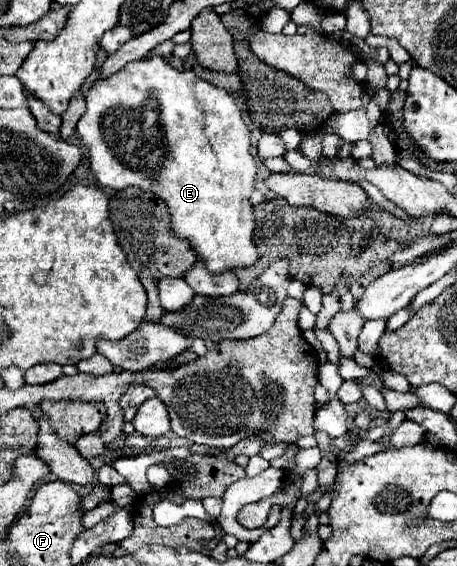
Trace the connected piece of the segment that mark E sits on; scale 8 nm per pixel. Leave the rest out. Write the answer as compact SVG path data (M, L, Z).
M164 58L136 60L136 62L126 64L120 72L112 74L110 78L96 80L92 84L92 88L86 94L86 114L80 118L80 122L76 126L76 134L78 134L78 138L82 140L82 144L90 152L90 170L98 178L98 184L102 188L112 188L112 190L140 188L140 190L148 190L148 192L156 194L168 208L168 214L172 218L170 220L170 228L172 228L174 236L184 240L184 242L188 242L188 246L196 252L196 256L206 264L206 268L212 274L220 274L224 270L252 266L258 260L258 248L254 244L254 228L256 228L254 206L250 204L250 194L254 190L254 178L256 178L258 166L256 166L256 160L250 154L250 130L246 128L244 120L240 118L240 112L238 112L238 106L234 104L234 98L226 90L222 90L222 88L218 88L218 86L214 86L214 84L194 76L188 70L184 70L184 72L174 70L170 64L164 62Z

